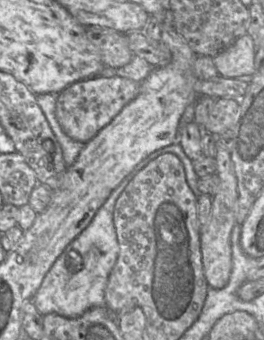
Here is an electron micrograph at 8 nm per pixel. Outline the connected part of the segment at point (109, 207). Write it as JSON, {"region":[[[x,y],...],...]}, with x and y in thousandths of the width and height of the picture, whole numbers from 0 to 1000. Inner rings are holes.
{"region":[[[674,418],[587,444],[538,471],[420,568],[402,594],[364,624],[337,662],[246,729],[239,744],[216,759],[163,818],[163,826],[121,882],[136,912],[159,929],[205,921],[273,938],[307,929],[322,915],[345,906],[398,900],[398,847],[413,806],[436,779],[451,747],[451,718],[428,653],[439,591],[466,568],[477,547],[530,503],[538,503],[568,476],[629,450],[659,453],[686,471],[701,497],[708,538],[750,582],[758,574],[750,556],[754,521],[731,491],[731,474],[701,453]],[[269,738],[295,741],[307,759],[314,759],[314,776],[280,782],[277,791],[258,791],[250,785],[250,762]]]}

